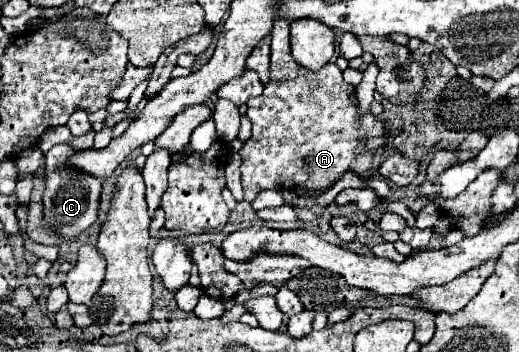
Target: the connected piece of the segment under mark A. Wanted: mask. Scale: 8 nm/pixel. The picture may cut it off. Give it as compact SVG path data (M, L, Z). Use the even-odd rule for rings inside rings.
M277 20L271 36L271 78L261 96L247 100L253 134L239 150L243 158L241 184L245 200L253 202L253 198L267 188L327 190L347 168L367 178L373 152L385 144L383 124L375 120L373 114L359 118L355 88L345 84L337 64L329 62L319 72L313 72L293 60L287 20ZM361 136L367 138L367 144L357 156L355 148Z

